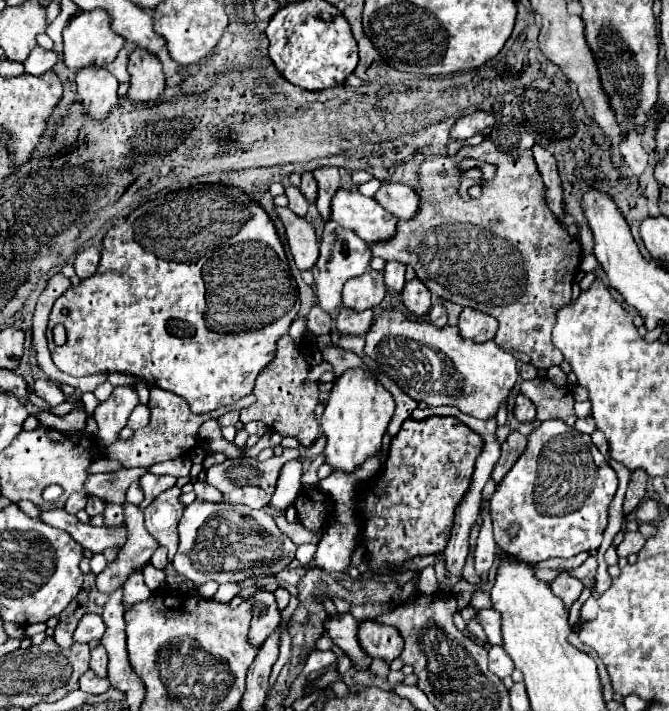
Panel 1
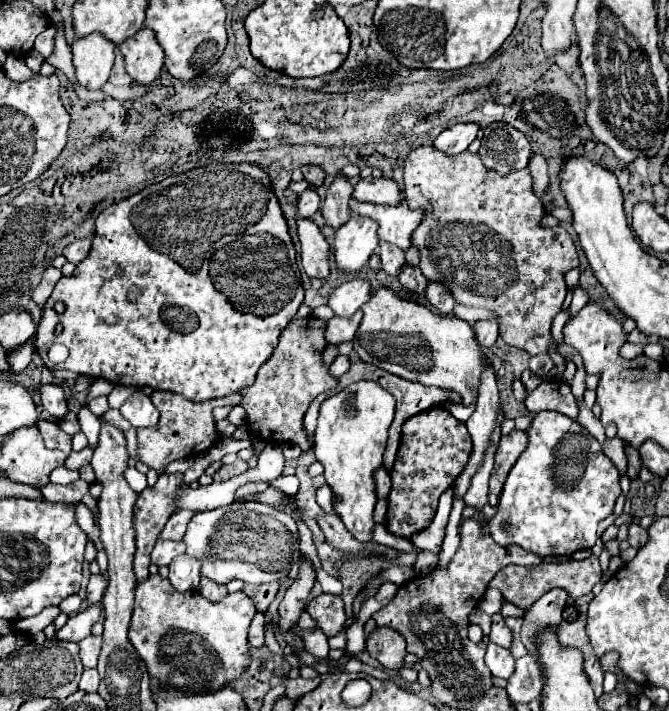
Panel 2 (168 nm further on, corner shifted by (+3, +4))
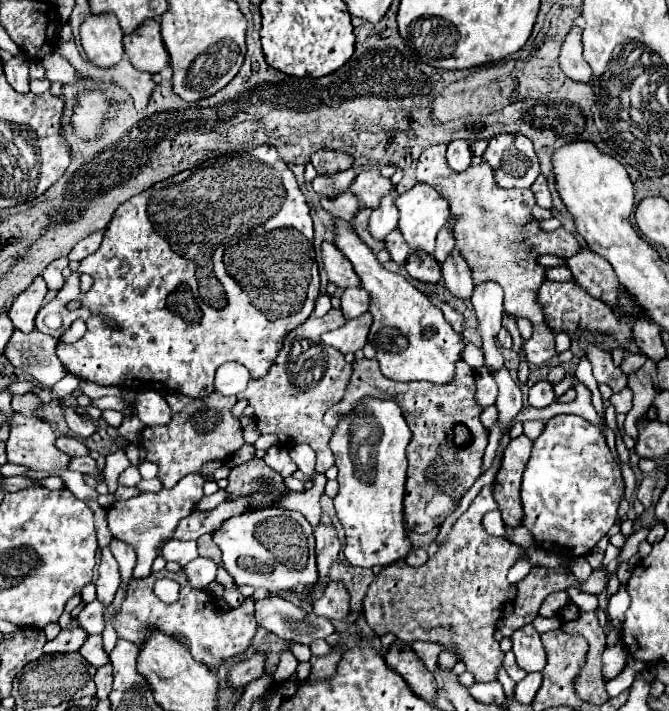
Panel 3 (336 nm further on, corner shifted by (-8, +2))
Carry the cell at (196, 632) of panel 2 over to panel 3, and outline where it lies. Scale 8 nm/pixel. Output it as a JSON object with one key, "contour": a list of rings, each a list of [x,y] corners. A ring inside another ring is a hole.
{"contour":[[[164,569],[164,571],[152,573],[146,579],[130,579],[128,589],[126,589],[126,597],[124,597],[120,609],[114,613],[112,607],[106,607],[104,621],[110,621],[114,625],[120,639],[132,641],[136,645],[140,645],[144,641],[144,627],[154,625],[156,629],[190,645],[190,651],[196,661],[200,661],[208,667],[218,667],[224,659],[230,659],[230,657],[248,649],[248,645],[256,633],[256,619],[254,619],[252,609],[254,609],[254,601],[248,599],[238,609],[230,609],[226,613],[216,613],[214,599],[208,591],[194,589],[188,583],[188,579],[184,577],[182,569],[178,573],[168,573]],[[162,577],[170,577],[180,583],[180,599],[176,603],[170,603],[170,605],[162,603],[154,595],[152,587],[154,587],[156,579],[162,579]]]}

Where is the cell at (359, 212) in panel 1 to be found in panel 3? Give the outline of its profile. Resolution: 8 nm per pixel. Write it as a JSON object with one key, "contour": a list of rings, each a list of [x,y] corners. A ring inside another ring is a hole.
{"contour":[[[416,183],[410,191],[398,195],[396,207],[400,211],[398,229],[410,249],[424,249],[432,255],[436,235],[450,217],[448,203],[430,185]]]}

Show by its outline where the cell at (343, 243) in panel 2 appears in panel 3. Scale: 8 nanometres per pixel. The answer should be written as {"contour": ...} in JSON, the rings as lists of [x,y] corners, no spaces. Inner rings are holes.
{"contour":[[[386,195],[370,215],[370,233],[376,239],[384,239],[396,227],[398,227],[398,209],[394,205],[394,197]]]}

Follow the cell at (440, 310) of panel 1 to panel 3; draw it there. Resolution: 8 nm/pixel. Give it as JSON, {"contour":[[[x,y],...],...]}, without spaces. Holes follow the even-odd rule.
{"contour":[[[452,249],[452,253],[448,255],[448,259],[442,263],[442,279],[446,289],[462,299],[470,299],[472,289],[474,289],[474,281],[468,273],[468,265],[464,265],[464,257],[460,257],[460,253],[456,253],[456,249]]]}

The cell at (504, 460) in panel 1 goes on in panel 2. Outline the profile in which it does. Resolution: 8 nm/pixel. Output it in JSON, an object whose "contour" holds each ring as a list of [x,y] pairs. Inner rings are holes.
{"contour":[[[511,431],[509,435],[503,435],[499,445],[497,445],[497,455],[495,455],[495,467],[489,479],[489,505],[497,505],[503,483],[507,479],[507,473],[519,459],[519,455],[527,447],[527,433],[525,431]]]}

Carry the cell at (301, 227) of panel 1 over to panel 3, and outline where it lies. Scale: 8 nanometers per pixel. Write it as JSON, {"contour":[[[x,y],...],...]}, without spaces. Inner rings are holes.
{"contour":[[[324,241],[322,261],[324,261],[324,269],[328,273],[330,283],[334,283],[336,287],[346,289],[346,287],[358,287],[360,285],[360,279],[356,277],[352,263],[340,253],[340,249],[334,243]]]}

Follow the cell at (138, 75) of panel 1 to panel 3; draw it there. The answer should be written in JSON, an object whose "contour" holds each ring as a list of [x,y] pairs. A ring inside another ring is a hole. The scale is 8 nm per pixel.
{"contour":[[[144,21],[136,33],[128,33],[122,39],[124,51],[136,69],[158,73],[168,67],[168,51],[164,47],[158,21]]]}

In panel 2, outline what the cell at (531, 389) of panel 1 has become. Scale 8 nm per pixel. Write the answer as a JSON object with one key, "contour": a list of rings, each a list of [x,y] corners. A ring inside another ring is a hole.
{"contour":[[[559,377],[543,379],[539,383],[539,387],[527,395],[525,407],[531,413],[557,411],[571,419],[577,419],[577,415],[579,415],[579,405],[575,401],[575,395],[571,393],[571,387]]]}

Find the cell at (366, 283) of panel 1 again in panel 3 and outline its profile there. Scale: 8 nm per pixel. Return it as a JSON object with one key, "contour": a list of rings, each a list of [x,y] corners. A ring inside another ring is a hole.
{"contour":[[[362,287],[346,289],[344,295],[342,295],[342,313],[344,313],[344,317],[348,321],[360,317],[364,311],[368,311],[368,301],[370,301],[370,297]]]}

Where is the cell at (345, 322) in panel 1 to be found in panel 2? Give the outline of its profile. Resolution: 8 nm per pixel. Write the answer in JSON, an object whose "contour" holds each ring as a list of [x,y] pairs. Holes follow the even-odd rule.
{"contour":[[[357,311],[351,317],[331,317],[325,329],[325,337],[331,345],[337,345],[341,341],[351,341],[357,333],[357,327],[361,325],[363,319],[363,311]]]}

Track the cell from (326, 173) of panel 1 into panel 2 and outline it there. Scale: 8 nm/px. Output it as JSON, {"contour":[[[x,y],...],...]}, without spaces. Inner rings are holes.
{"contour":[[[337,175],[333,179],[333,183],[327,187],[325,201],[321,207],[321,215],[333,229],[341,227],[351,217],[351,211],[347,207],[351,193],[353,193],[353,187],[343,175]]]}

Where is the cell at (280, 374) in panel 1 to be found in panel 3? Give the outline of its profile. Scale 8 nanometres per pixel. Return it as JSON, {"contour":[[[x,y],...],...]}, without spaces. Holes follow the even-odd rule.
{"contour":[[[330,309],[324,317],[310,315],[300,327],[288,333],[282,341],[282,349],[274,359],[270,371],[262,379],[250,379],[248,387],[238,395],[248,399],[256,409],[254,419],[262,433],[274,433],[282,447],[290,449],[300,443],[308,443],[318,455],[318,473],[324,473],[334,465],[334,457],[328,441],[332,439],[334,429],[322,423],[328,407],[336,405],[346,391],[346,385],[352,377],[352,365],[344,361],[344,355],[322,343],[320,335],[338,329],[346,323],[340,309]]]}

